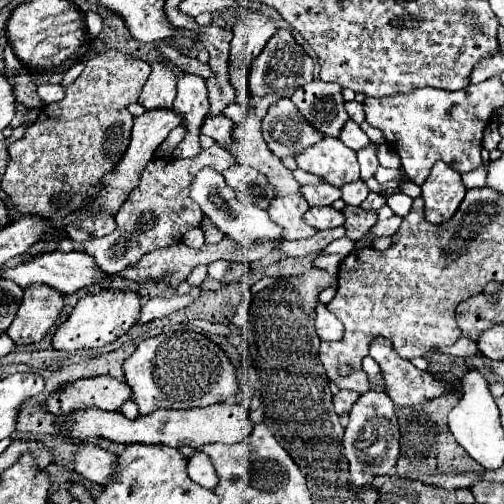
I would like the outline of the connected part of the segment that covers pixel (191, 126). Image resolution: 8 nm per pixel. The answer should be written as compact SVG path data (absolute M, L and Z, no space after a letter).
M184 74L178 80L178 96L174 100L174 112L182 116L182 126L186 128L184 140L176 146L176 158L194 158L202 148L198 144L200 128L208 116L210 102L204 86L204 78L196 74Z

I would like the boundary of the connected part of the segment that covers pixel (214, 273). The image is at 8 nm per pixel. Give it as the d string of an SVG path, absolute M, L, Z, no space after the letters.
M212 262L212 264L208 264L208 276L210 276L212 280L222 282L224 272L228 270L228 266L230 266L230 262Z

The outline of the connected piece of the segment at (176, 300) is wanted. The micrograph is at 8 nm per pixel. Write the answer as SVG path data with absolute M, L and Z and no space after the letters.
M192 288L192 292L186 294L186 296L174 294L172 298L152 298L152 300L148 300L148 302L142 306L142 312L140 312L140 324L146 324L146 322L150 322L150 320L154 320L154 318L164 318L164 316L168 316L170 312L188 306L192 300L198 298L198 294L200 294L198 288Z

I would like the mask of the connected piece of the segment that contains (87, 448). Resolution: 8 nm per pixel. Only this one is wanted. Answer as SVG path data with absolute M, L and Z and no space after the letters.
M74 442L78 452L74 460L74 470L82 474L86 480L96 482L100 486L106 486L110 478L118 472L118 458L116 454L102 450L98 446L92 446L88 442Z

